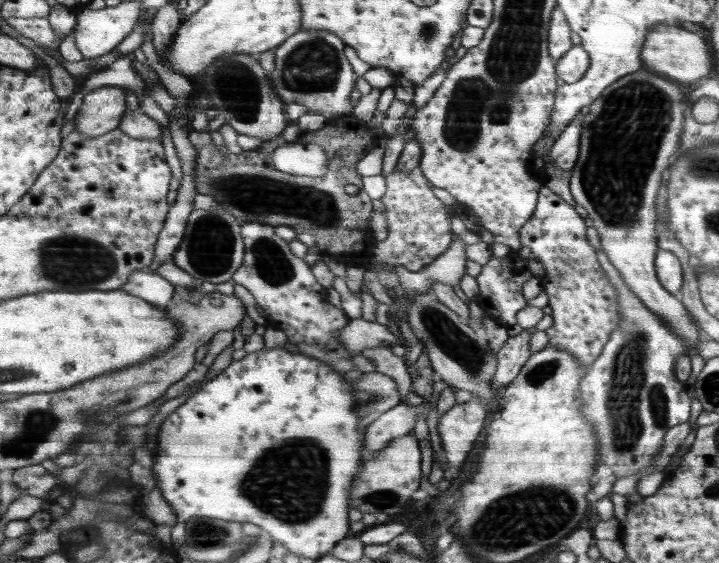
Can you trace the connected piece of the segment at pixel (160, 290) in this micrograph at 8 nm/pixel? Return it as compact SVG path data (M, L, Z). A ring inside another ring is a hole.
M147 270L146 272L133 272L120 290L142 298L148 304L154 304L156 308L158 306L164 308L174 296L176 288L158 273Z

